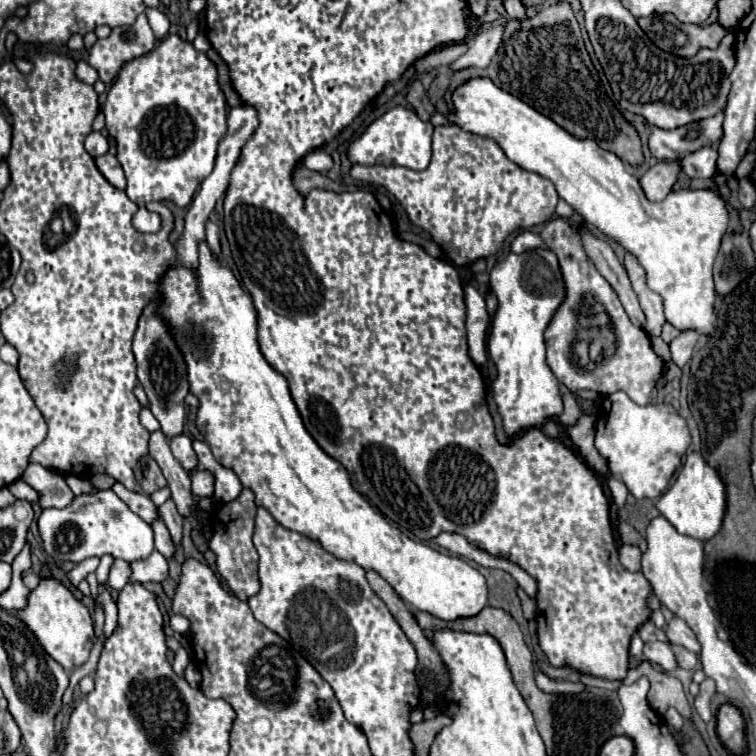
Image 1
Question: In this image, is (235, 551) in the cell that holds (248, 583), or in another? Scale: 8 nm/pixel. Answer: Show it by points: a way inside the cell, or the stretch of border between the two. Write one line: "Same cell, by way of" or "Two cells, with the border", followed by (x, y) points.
Same cell, by way of (243, 567)

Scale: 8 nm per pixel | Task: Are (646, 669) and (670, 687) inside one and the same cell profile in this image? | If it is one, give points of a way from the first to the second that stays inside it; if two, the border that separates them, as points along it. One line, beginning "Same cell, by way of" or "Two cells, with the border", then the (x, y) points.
Same cell, by way of (660, 676)

